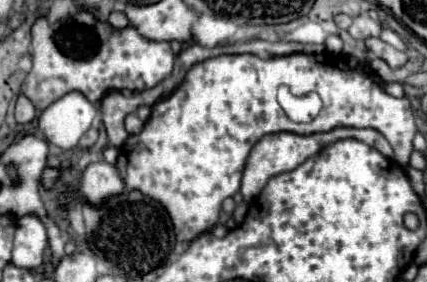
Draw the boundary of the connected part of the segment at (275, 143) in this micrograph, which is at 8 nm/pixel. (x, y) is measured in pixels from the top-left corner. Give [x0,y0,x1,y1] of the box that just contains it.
[241,127,393,203]

